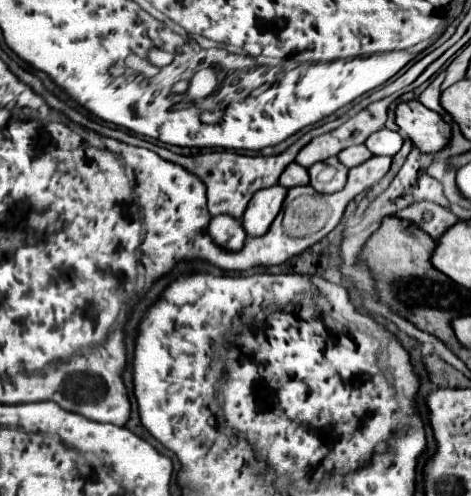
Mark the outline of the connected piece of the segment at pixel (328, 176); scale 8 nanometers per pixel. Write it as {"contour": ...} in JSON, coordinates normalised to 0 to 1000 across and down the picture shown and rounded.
{"contour":[[[705,317],[675,333],[662,333],[654,341],[654,349],[658,349],[658,373],[675,389],[701,393],[701,389],[730,381],[735,357],[739,357],[739,337],[730,337],[713,317]]]}

